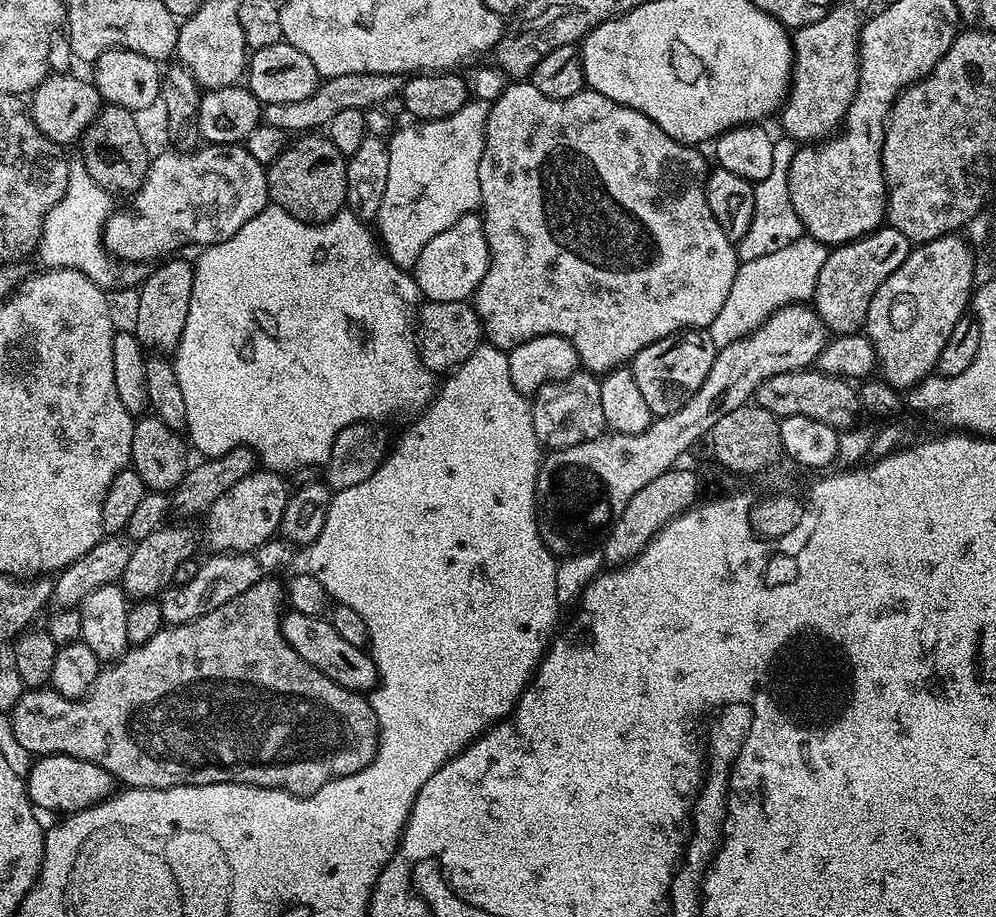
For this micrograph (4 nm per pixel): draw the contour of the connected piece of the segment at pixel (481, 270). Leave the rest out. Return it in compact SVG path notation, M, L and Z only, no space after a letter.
M471 212L422 246L422 254L418 254L410 275L425 301L458 303L467 301L475 293L487 269L488 243L484 222L476 212Z

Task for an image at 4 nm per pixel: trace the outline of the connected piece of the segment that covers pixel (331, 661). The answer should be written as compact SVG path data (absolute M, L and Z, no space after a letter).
M288 610L283 613L280 629L286 642L290 642L290 646L298 654L298 658L310 662L314 670L326 674L326 678L330 678L338 686L361 694L371 693L376 687L378 683L376 664L371 655L365 649L350 646L350 642L343 640L338 630L334 630L331 619L324 616L307 616Z

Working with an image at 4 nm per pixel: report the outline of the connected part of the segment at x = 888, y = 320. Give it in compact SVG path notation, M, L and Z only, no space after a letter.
M949 234L913 247L906 262L878 286L870 302L866 335L876 352L884 383L897 390L909 390L933 375L954 322L969 311L975 276L976 260L967 242L960 234Z

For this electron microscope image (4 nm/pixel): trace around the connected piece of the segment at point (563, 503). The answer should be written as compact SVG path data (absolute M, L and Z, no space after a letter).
M804 302L787 304L779 308L762 326L758 326L748 336L738 338L719 349L714 358L714 366L710 366L710 374L702 386L674 414L657 416L652 425L642 434L622 434L609 431L607 434L594 438L590 442L582 442L578 446L558 448L549 451L540 461L540 469L536 475L536 511L540 521L540 537L544 545L552 551L557 558L564 558L575 553L580 544L595 528L603 529L605 525L626 510L626 502L642 490L642 486L654 482L671 468L677 467L677 460L685 453L691 453L700 439L711 433L714 422L722 418L722 414L730 414L730 410L738 410L743 404L749 403L755 397L758 386L766 382L766 378L774 378L774 374L798 372L813 367L822 354L822 350L830 343L828 328L820 320L815 307Z

